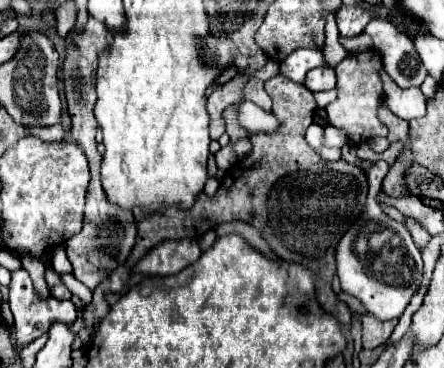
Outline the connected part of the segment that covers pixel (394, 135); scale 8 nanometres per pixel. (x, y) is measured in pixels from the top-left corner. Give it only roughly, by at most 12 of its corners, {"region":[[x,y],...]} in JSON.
{"region":[[386,103],[378,117],[388,125],[390,143],[408,141],[408,121],[396,117]]}

